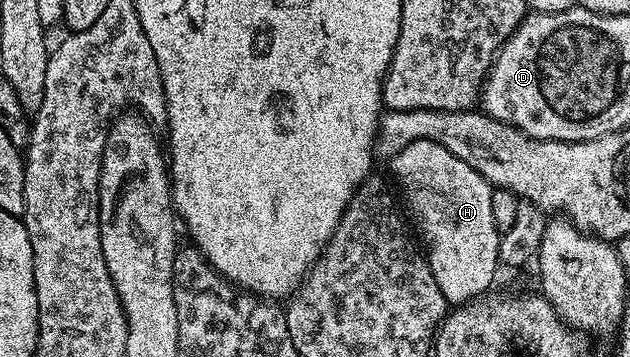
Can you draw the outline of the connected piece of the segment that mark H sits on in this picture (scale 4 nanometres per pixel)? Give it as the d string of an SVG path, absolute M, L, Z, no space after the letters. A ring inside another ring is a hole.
M417 140L404 150L400 150L389 161L402 192L406 195L406 204L418 223L418 232L422 235L424 255L430 264L432 278L444 294L447 302L454 306L465 305L466 301L475 299L487 291L494 280L494 271L500 268L498 258L498 237L500 235L496 222L492 222L492 194L494 188L468 162L460 162L452 150L444 150L431 140Z

